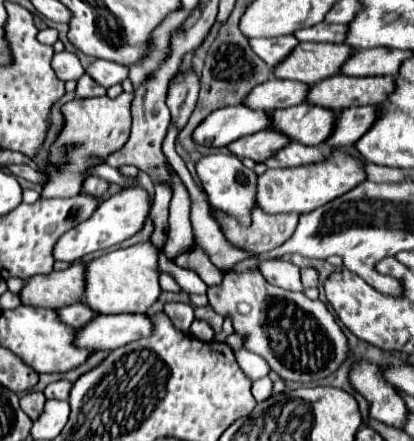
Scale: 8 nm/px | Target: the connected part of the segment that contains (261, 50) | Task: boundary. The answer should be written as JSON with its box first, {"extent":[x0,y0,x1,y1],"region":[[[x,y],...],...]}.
{"extent":[250,37,298,67],"region":[[[274,37],[274,39],[250,39],[250,45],[258,57],[262,57],[270,67],[282,63],[292,49],[298,45],[298,39],[292,37]]]}

